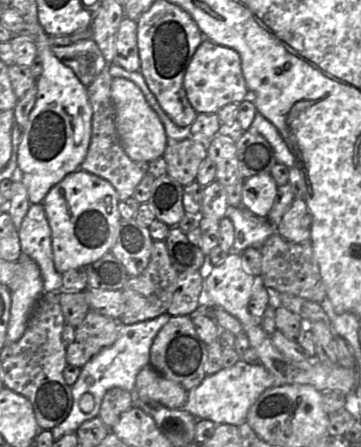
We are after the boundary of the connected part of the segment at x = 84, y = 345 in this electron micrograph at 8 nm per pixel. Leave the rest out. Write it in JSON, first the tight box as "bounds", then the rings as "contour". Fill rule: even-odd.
{"bounds":[66,310,121,368],"contour":[[[89,310],[83,321],[75,327],[73,342],[66,347],[67,364],[82,368],[116,341],[121,326],[119,319]]]}

